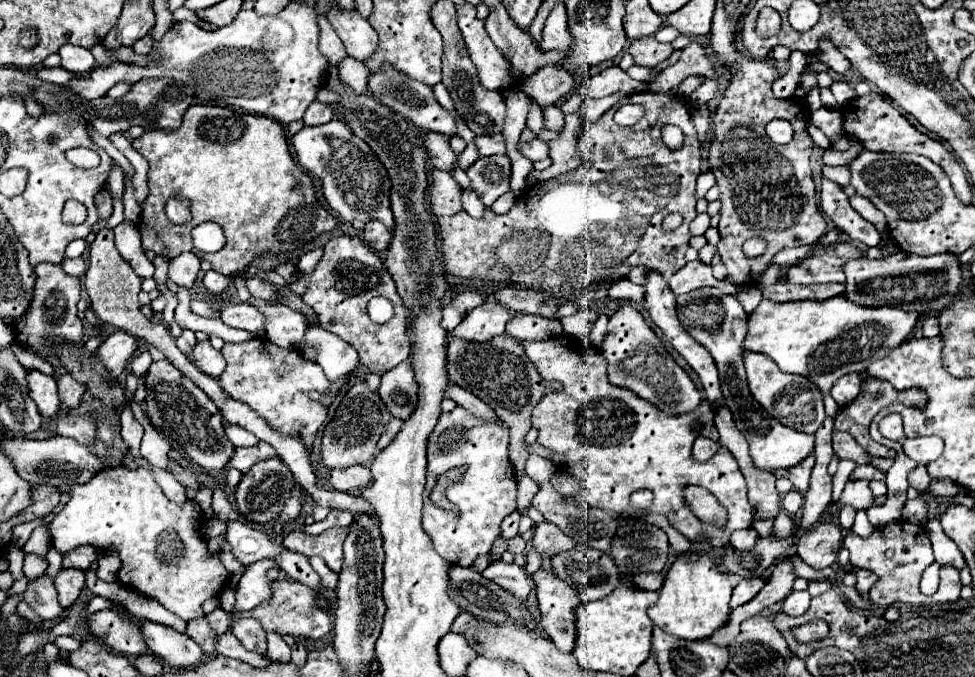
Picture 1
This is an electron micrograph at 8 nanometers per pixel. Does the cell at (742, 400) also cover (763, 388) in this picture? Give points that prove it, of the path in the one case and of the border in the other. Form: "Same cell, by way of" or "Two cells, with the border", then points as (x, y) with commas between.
Two cells, with the border (743, 350), (742, 357), (748, 387), (754, 399), (772, 417), (779, 421), (784, 421), (786, 427), (791, 427), (808, 435), (814, 435)

